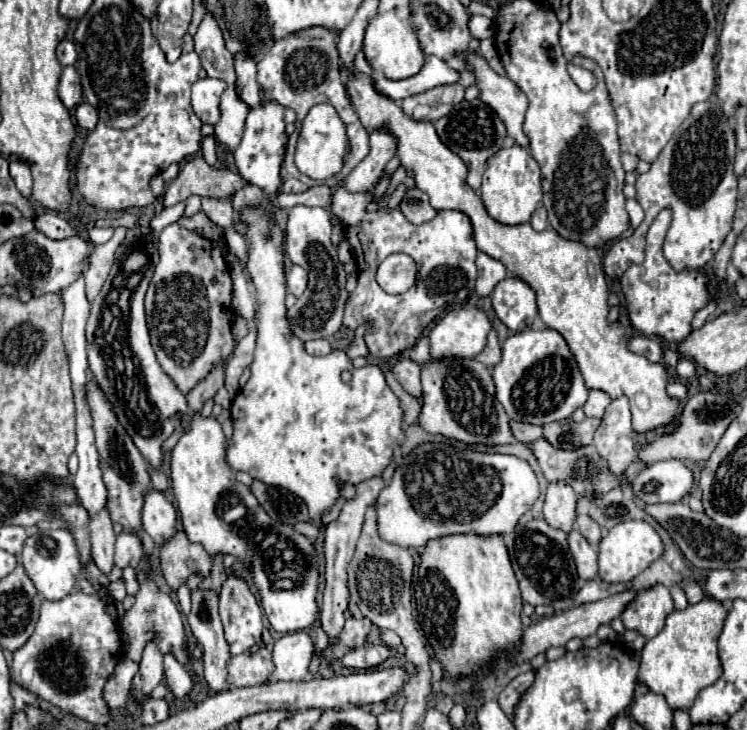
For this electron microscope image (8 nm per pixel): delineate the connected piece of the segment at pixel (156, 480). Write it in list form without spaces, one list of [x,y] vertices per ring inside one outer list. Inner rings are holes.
[[[149,469],[151,473],[151,483],[153,483],[153,489],[161,491],[161,493],[167,493],[167,487],[169,487],[169,481],[167,481],[167,475],[163,471],[153,471]]]

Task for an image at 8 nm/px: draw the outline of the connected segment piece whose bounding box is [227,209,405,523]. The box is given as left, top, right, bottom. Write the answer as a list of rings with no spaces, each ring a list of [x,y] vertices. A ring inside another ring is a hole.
[[[243,209],[239,219],[249,223],[247,271],[259,297],[255,321],[259,335],[255,359],[251,363],[251,377],[231,405],[231,419],[235,431],[227,447],[227,463],[231,469],[245,471],[253,479],[263,481],[265,485],[279,485],[295,493],[307,503],[311,519],[319,523],[321,517],[335,505],[341,483],[357,485],[357,481],[379,477],[383,469],[391,463],[395,447],[403,445],[405,441],[403,407],[377,365],[355,369],[343,349],[333,349],[329,355],[323,357],[311,357],[303,349],[303,341],[291,337],[285,319],[287,309],[283,275],[283,233],[275,225],[271,213],[265,213],[263,209]],[[343,369],[349,369],[353,373],[353,379],[349,383],[341,381]]]

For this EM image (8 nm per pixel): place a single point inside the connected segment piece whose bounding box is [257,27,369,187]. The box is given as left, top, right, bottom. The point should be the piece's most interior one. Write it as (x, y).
(300, 71)

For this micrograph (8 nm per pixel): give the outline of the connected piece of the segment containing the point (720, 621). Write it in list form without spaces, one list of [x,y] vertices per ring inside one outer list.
[[[703,599],[701,603],[689,605],[681,611],[675,609],[667,617],[663,631],[649,639],[641,651],[639,683],[647,685],[653,693],[665,695],[673,711],[687,711],[693,705],[697,693],[723,675],[723,667],[717,655],[717,639],[725,625],[725,617],[725,607],[713,599]]]

